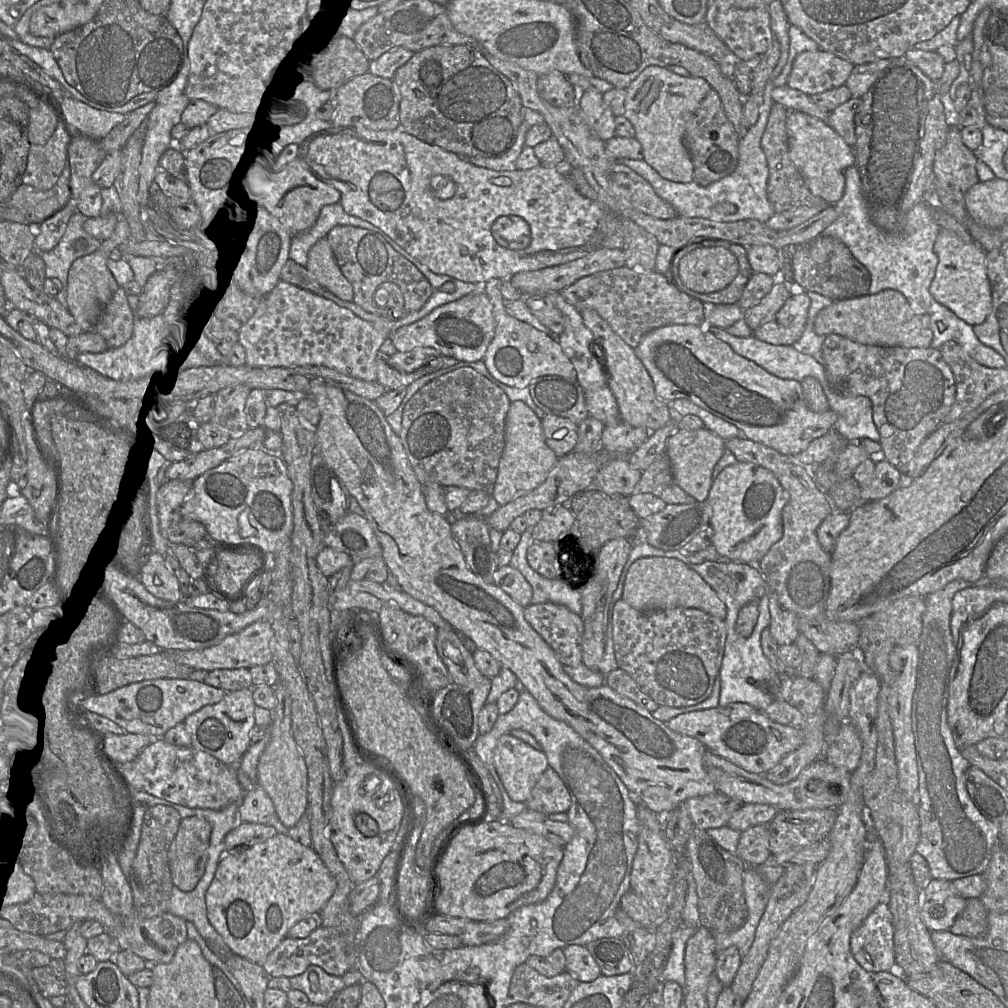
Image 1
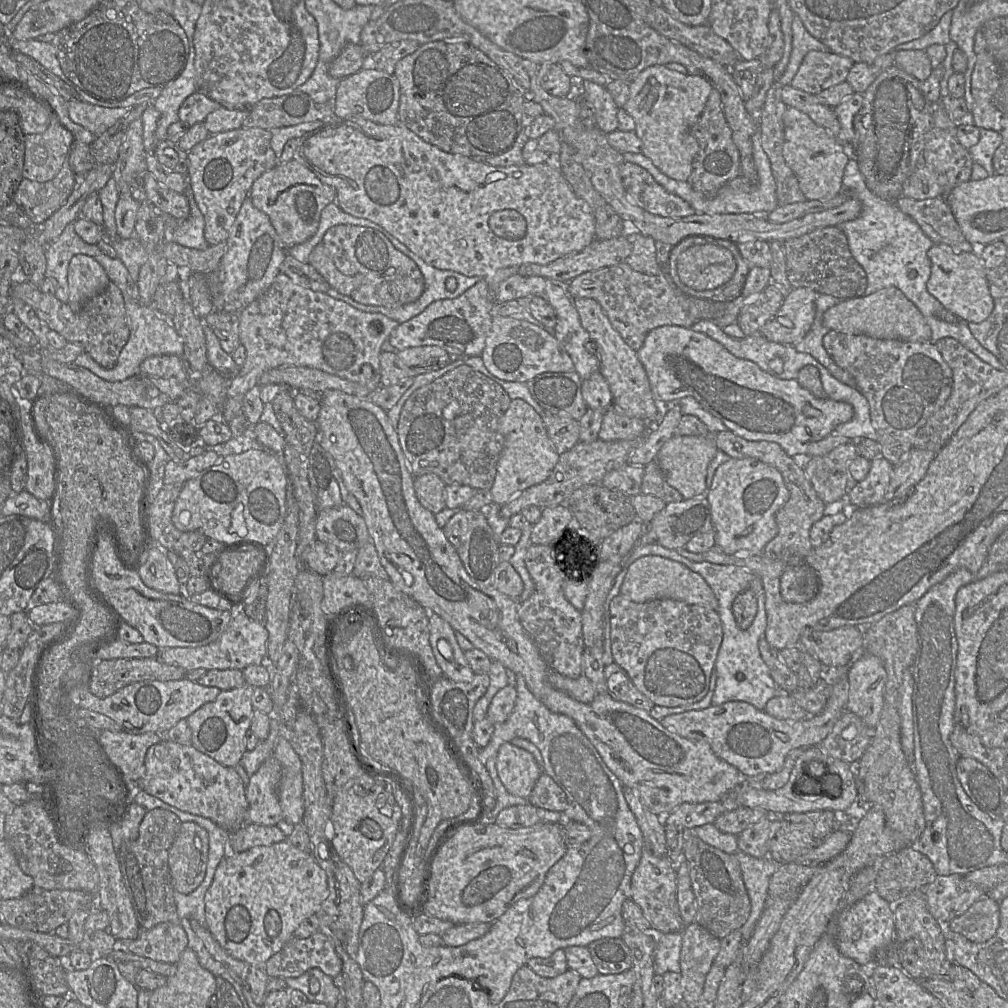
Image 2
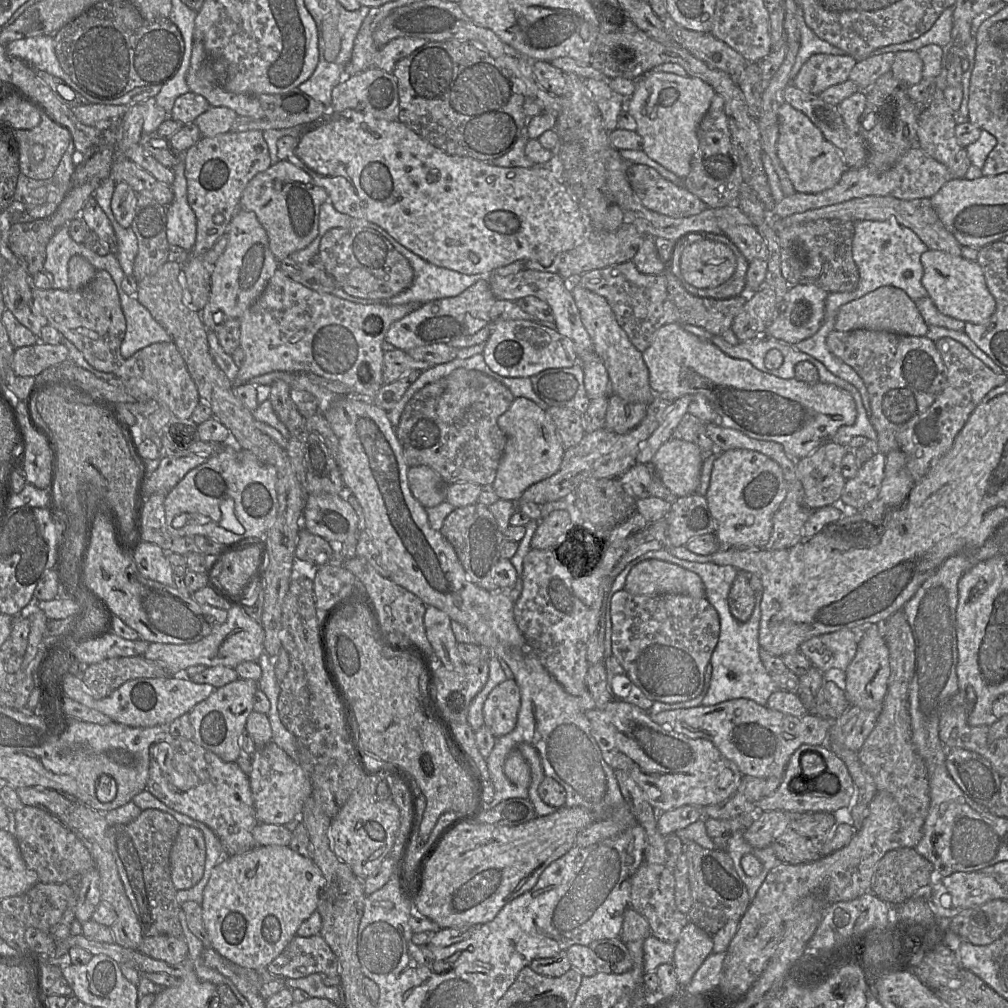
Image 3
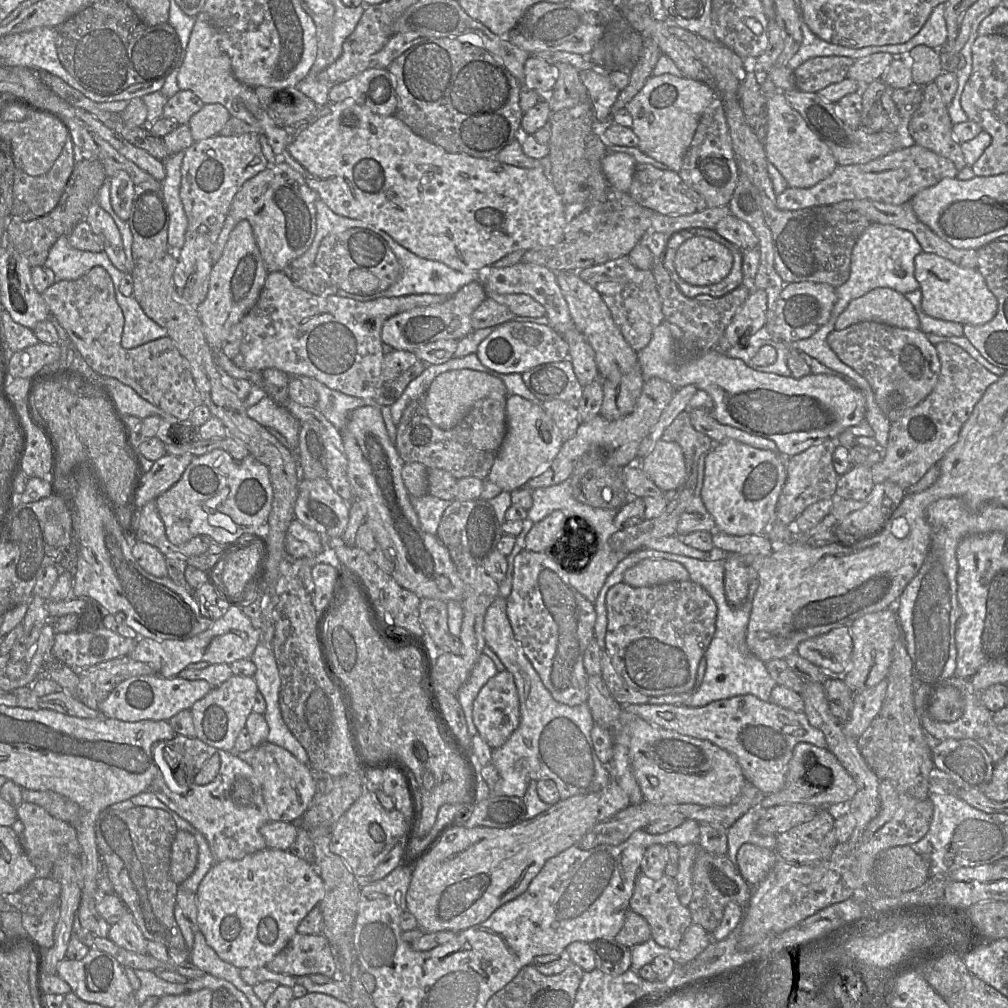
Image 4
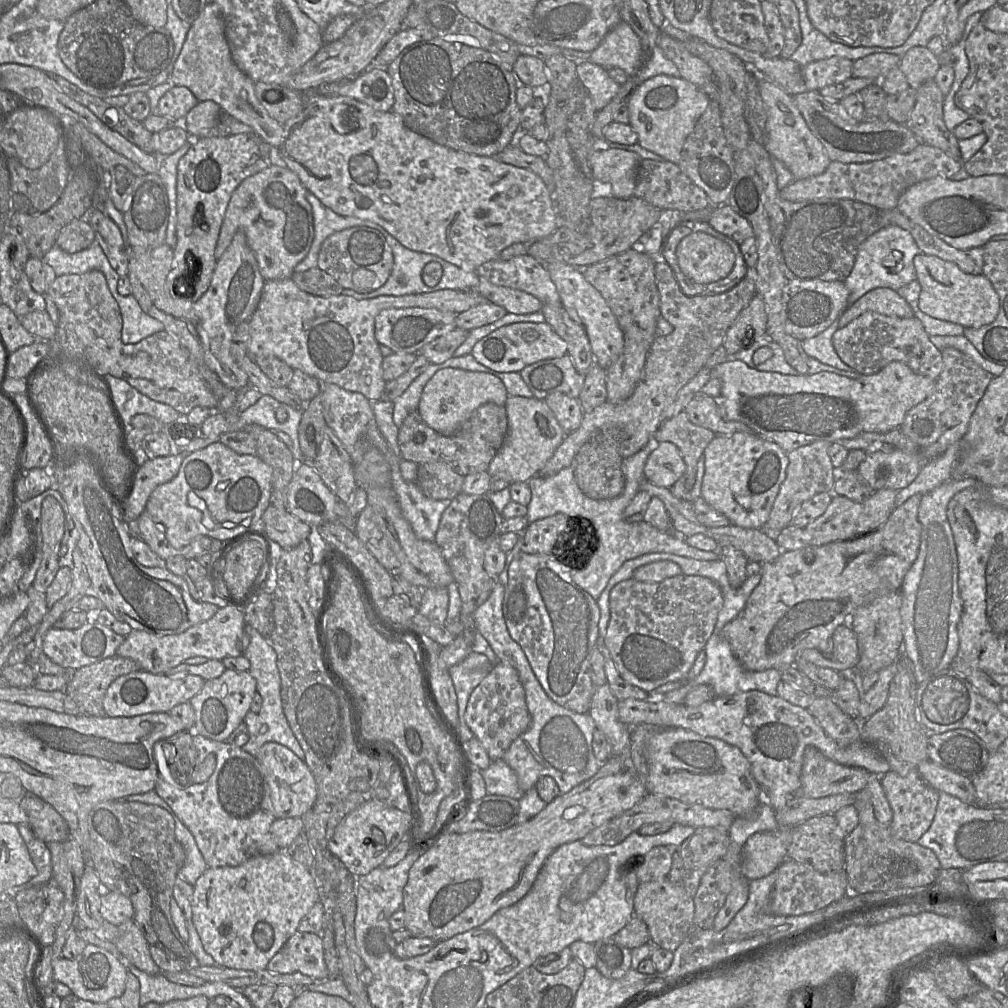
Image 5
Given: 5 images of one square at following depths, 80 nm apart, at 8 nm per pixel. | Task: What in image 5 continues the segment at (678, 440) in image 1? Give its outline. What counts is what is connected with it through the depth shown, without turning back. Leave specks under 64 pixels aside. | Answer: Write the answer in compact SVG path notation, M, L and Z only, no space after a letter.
M659 442L646 460L644 479L656 486L670 488L685 471L685 462L678 447L671 442Z

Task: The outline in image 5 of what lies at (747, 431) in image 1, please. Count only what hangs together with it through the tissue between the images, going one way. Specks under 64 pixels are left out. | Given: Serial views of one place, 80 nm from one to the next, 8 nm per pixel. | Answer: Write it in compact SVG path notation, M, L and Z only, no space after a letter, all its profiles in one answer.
M726 360L712 368L710 376L721 382L718 405L723 419L745 424L755 434L778 444L787 453L817 441L833 443L855 438L862 432L885 433L899 428L906 413L924 401L936 385L936 380L918 375L897 361L890 362L875 374L849 378L825 371L797 375L763 372L750 368L740 360Z

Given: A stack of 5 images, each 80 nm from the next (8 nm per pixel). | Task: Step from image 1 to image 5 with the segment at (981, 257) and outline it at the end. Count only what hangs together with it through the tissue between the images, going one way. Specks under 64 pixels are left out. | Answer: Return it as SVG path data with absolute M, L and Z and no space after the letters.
M926 254L916 255L913 264L921 287L918 306L924 314L974 329L992 323L997 317L999 297L983 274L967 274L952 262Z

